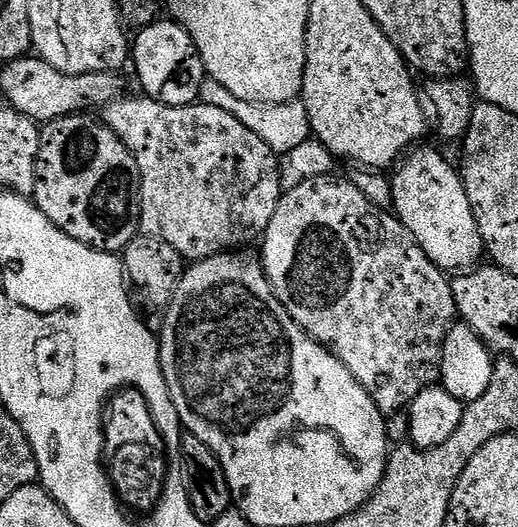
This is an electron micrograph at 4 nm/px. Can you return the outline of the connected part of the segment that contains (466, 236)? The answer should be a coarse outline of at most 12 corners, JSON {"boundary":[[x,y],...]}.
{"boundary":[[419,149],[391,178],[395,216],[438,268],[486,246],[461,170]]}

